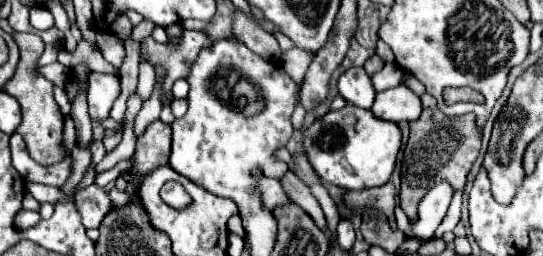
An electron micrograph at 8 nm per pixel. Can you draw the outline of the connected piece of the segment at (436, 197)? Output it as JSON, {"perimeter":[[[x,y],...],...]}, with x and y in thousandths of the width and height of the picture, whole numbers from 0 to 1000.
{"perimeter":[[[827,715],[801,723],[790,746],[790,762],[783,762],[775,777],[772,824],[768,824],[768,863],[753,863],[750,840],[742,832],[742,816],[731,809],[727,816],[727,848],[731,848],[735,902],[742,902],[750,926],[794,934],[797,910],[801,910],[801,895],[808,887],[812,855],[823,832],[831,770],[834,770],[834,738],[827,730]]]}

